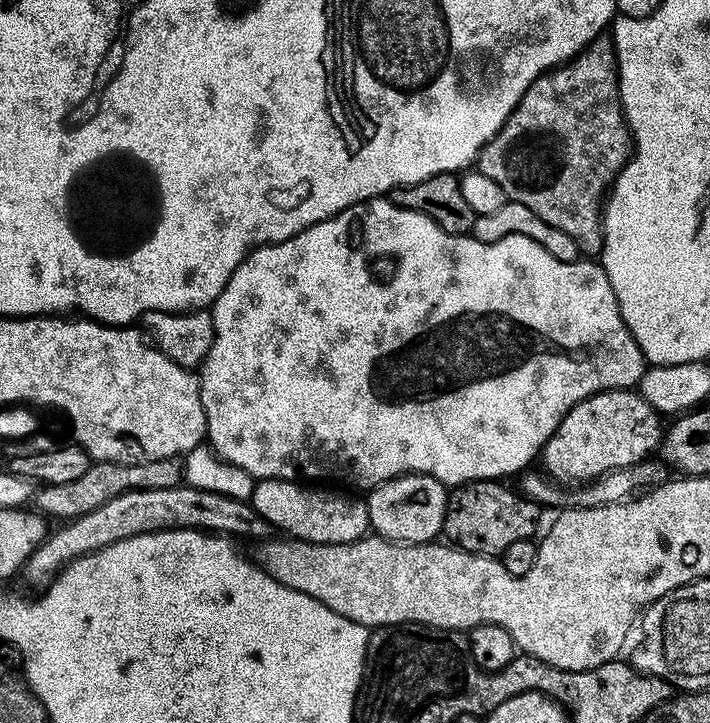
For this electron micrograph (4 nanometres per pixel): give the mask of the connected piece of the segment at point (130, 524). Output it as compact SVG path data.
M180 483L170 486L170 490L130 490L110 498L106 506L98 506L90 514L82 514L67 521L60 529L53 531L43 544L30 554L23 566L22 577L35 590L43 590L55 580L64 565L77 560L88 552L97 552L114 542L122 542L131 536L141 536L147 532L162 532L174 528L199 530L209 534L223 534L228 538L246 536L255 542L263 542L273 535L274 529L258 510L244 498L227 496L201 488L191 488Z

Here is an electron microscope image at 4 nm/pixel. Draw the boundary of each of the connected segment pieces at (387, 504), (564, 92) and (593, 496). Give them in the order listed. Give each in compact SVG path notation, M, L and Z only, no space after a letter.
M409 474L393 476L367 493L368 522L371 531L399 544L426 544L444 531L449 489L433 476Z
M601 34L587 44L574 59L544 73L522 94L510 118L486 142L478 157L478 170L502 186L508 200L534 210L542 222L574 238L574 246L585 257L599 257L604 249L602 205L616 175L632 157L632 132L624 121L620 105L620 77L616 74L616 48L607 35Z
M649 458L641 460L639 464L631 464L630 466L622 466L613 472L607 472L605 476L600 476L597 480L587 481L583 486L577 487L575 490L565 490L563 487L557 486L547 475L541 474L539 471L532 472L528 470L519 477L519 491L529 496L531 500L535 500L541 506L547 504L557 504L557 509L563 510L569 506L575 506L580 510L594 510L603 504L619 504L629 498L635 497L637 494L643 493L645 489L651 490L660 484L667 484L670 479L670 469L663 460L659 458Z

